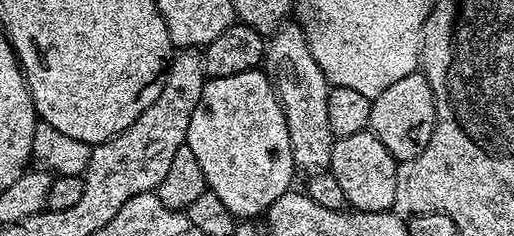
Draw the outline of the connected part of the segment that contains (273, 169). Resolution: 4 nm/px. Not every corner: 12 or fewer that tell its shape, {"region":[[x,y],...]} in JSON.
{"region":[[262,68],[205,81],[186,145],[255,219],[297,176]]}

